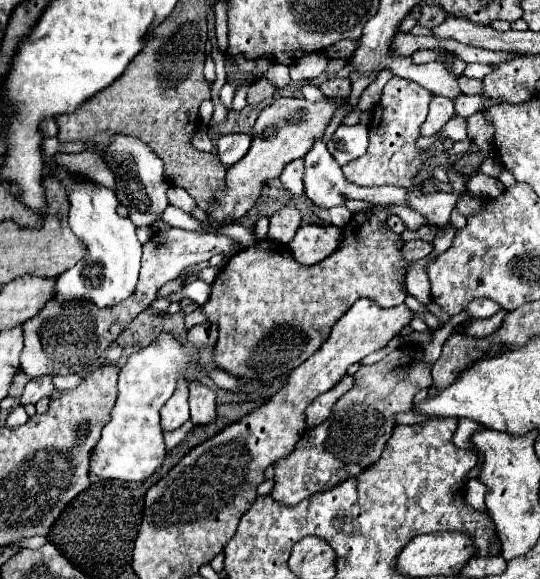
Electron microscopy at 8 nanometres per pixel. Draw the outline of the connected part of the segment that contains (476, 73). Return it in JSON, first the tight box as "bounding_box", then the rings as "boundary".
{"bounding_box":[463,64,489,78],"boundary":[[[467,64],[463,74],[469,78],[483,78],[485,74],[489,74],[489,66],[487,64]]]}

